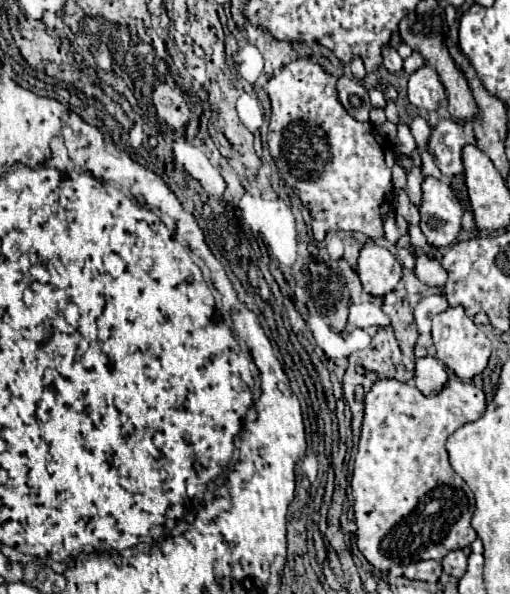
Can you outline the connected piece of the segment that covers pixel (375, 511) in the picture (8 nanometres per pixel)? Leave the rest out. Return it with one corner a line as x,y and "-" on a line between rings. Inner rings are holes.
382,379
372,385
366,395
364,425
350,481
354,497
354,521
358,525
358,549
370,565
380,571
388,571
396,563
408,565
420,559
440,561
446,553
472,545
476,539
476,531
470,525
474,515
474,493
450,467
444,443
458,427
480,419
484,409
484,391
458,379
448,381
446,387
434,397
426,397
416,387
396,379

